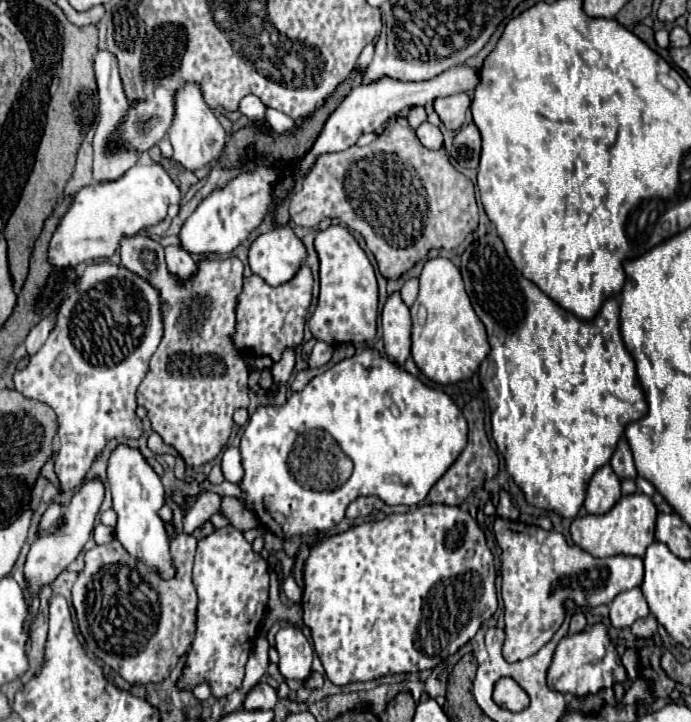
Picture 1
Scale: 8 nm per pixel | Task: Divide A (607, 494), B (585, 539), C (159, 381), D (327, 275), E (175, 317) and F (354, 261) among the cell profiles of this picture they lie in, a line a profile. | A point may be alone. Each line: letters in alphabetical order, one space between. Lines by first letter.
A
B
C E
D F

